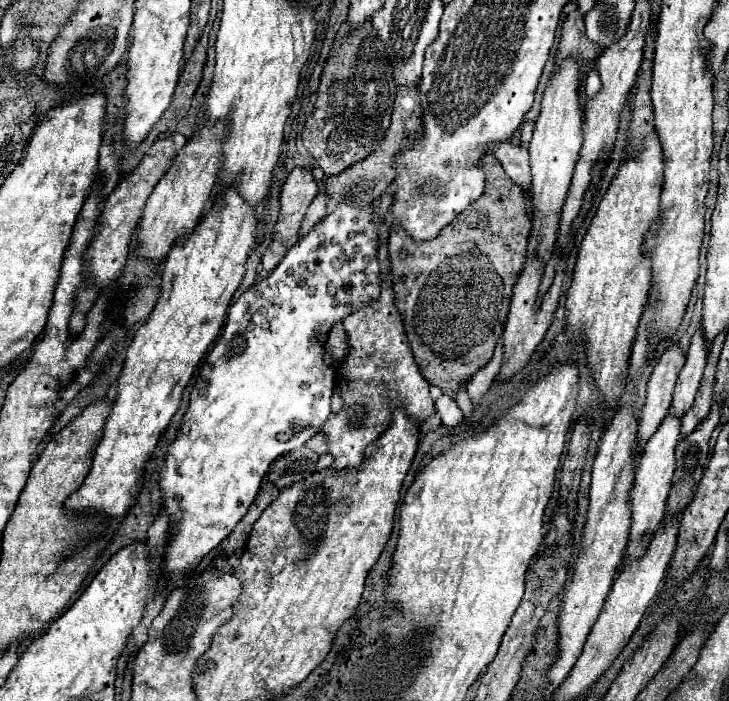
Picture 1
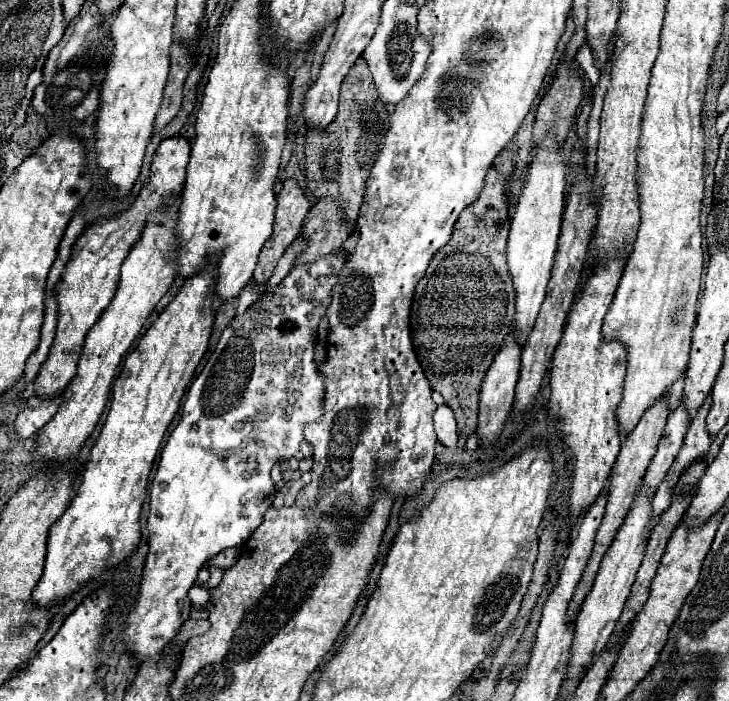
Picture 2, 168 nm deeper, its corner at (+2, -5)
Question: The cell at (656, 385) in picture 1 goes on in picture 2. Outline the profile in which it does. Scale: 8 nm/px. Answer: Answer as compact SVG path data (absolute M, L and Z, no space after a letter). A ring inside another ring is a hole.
M663 396L661 400L657 400L653 406L649 406L649 410L641 416L639 424L635 426L635 430L631 434L627 434L627 438L623 440L621 444L621 452L617 456L617 462L611 470L611 476L609 476L609 500L607 500L607 510L605 510L605 516L603 516L603 522L597 530L597 536L595 536L595 548L593 548L593 554L589 558L589 564L585 568L585 574L573 594L573 602L569 606L569 620L573 620L579 612L579 606L583 604L583 598L587 596L587 590L591 590L591 582L595 580L595 570L599 568L599 562L603 558L603 554L607 552L607 546L611 544L611 538L615 538L615 530L619 528L619 522L623 522L623 510L627 510L627 506L631 504L631 492L635 492L635 486L643 480L643 474L647 472L647 466L651 462L651 458L655 456L655 450L657 450L657 444L661 440L661 434L663 434L663 428L665 428L665 422L667 422L667 414L669 414L669 402L667 402L667 396Z

